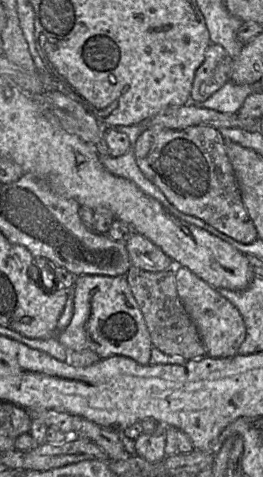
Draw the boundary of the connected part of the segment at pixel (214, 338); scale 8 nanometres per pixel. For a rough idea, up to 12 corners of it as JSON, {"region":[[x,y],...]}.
{"region":[[186,267],[178,295],[206,354],[237,354],[246,336],[238,309]]}

